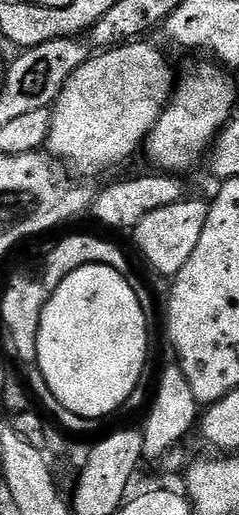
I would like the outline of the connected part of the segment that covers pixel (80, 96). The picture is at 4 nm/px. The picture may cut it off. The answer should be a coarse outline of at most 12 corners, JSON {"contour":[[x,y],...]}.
{"contour":[[164,53],[89,56],[46,149],[81,178],[128,161],[172,100]]}

